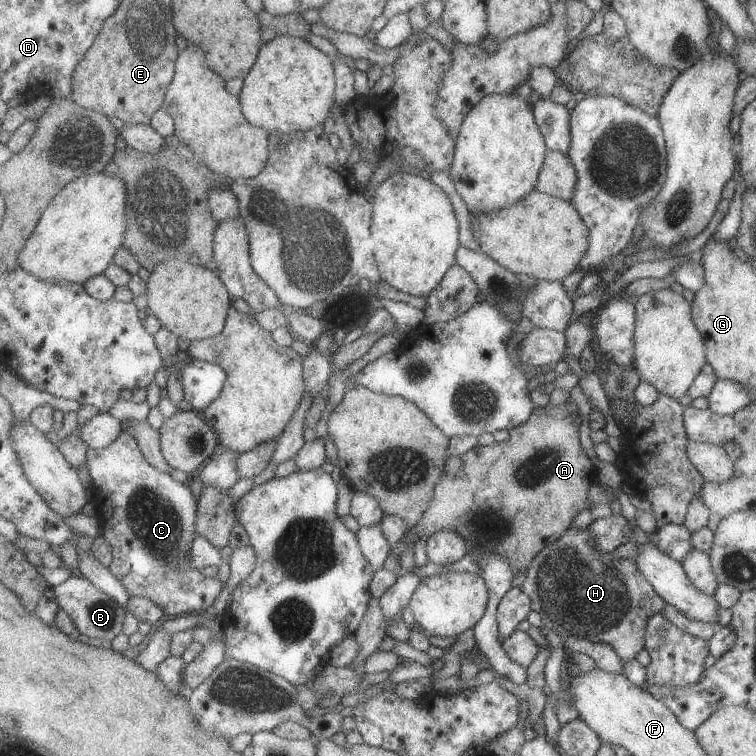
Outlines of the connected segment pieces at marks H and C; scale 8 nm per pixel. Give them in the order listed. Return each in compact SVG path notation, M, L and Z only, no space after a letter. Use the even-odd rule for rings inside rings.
M569 527L555 544L539 552L526 572L521 588L531 596L532 609L543 618L547 629L559 633L561 638L573 636L581 640L609 644L622 664L635 659L636 654L644 648L643 640L649 618L661 613L667 605L653 591L631 560L613 558L611 553L601 554L599 550L595 550L587 527L581 530Z
M127 431L107 448L90 448L87 465L92 483L97 488L102 537L110 543L113 550L114 558L109 568L123 582L131 597L151 598L167 615L174 617L211 611L213 602L225 588L226 582L216 577L205 578L205 574L189 562L191 541L198 536L198 503L188 484L177 482L170 474L152 466L145 458L137 438Z

